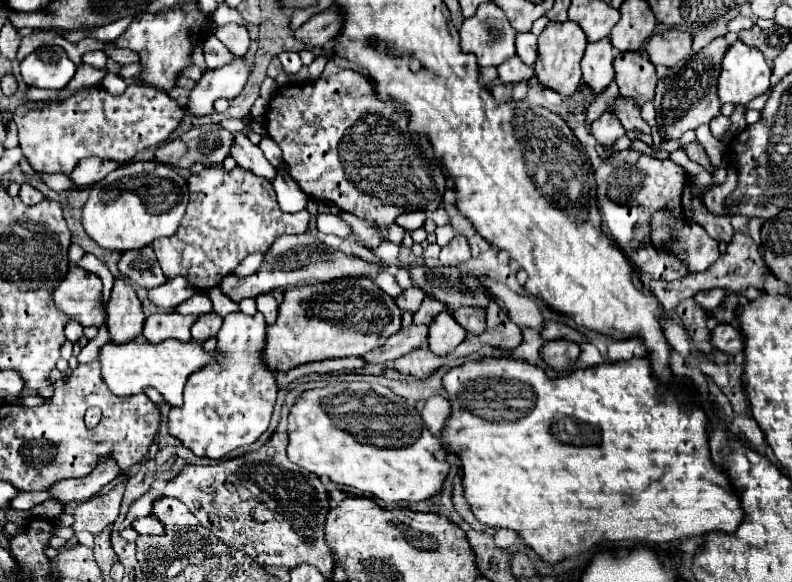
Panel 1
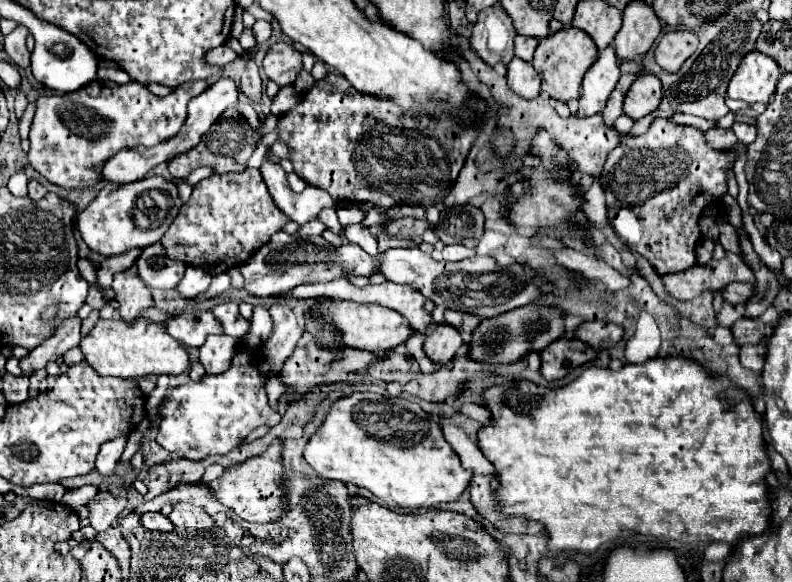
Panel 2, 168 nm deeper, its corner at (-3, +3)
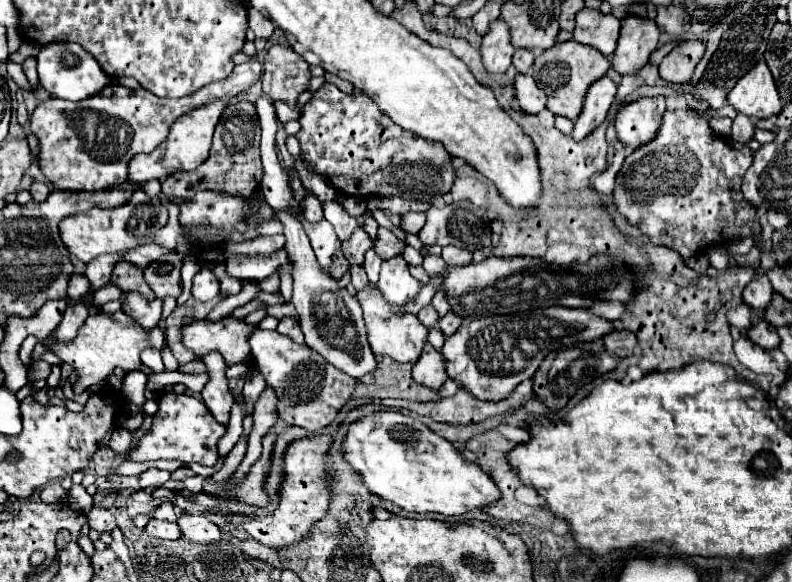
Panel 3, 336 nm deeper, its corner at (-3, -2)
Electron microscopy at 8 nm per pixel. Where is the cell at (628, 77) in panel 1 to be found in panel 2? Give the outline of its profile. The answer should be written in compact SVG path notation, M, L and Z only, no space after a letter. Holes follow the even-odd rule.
M646 68L636 74L626 100L624 100L624 114L632 120L638 120L658 108L662 100L662 84L656 74L648 72Z

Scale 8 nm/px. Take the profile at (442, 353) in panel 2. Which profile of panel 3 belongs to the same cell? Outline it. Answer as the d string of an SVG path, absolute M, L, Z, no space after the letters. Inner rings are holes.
M426 343L420 359L414 363L412 369L412 377L416 383L432 389L432 391L440 391L440 387L444 385L444 381L448 379L446 369L444 369L444 359L442 353L436 351L430 343Z

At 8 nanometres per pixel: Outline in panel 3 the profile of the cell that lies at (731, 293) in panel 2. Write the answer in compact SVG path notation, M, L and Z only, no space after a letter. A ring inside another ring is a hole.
M766 275L752 279L744 289L744 303L752 309L764 309L772 299L772 283Z

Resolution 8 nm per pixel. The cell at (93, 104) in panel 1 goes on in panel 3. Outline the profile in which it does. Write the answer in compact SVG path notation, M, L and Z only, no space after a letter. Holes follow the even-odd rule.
M260 61L236 65L234 71L220 83L206 85L194 95L164 101L146 89L128 89L112 83L88 101L42 101L32 117L30 129L40 139L40 169L44 177L58 189L68 191L102 191L122 185L128 179L128 163L138 153L152 153L168 135L178 117L204 107L216 99L230 99L252 87L262 75Z

